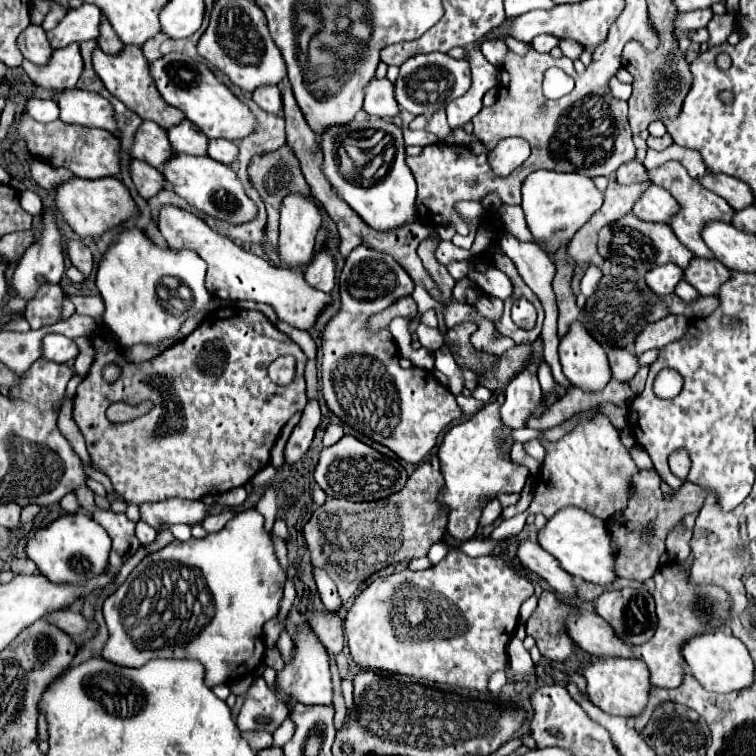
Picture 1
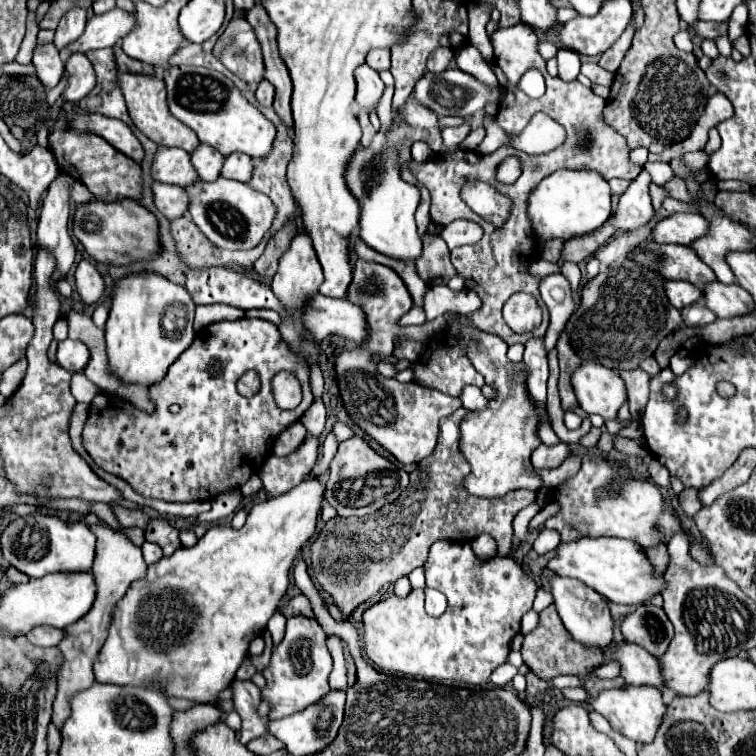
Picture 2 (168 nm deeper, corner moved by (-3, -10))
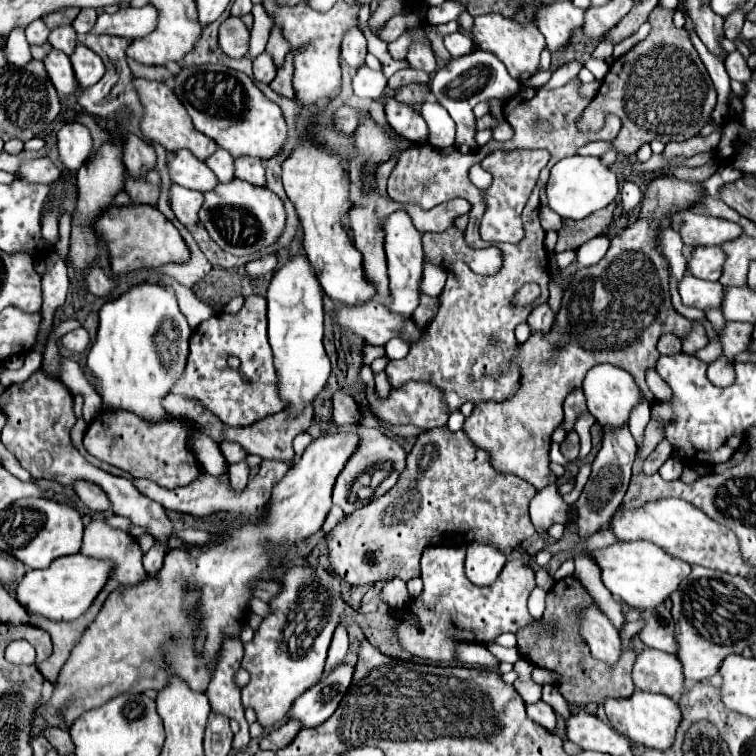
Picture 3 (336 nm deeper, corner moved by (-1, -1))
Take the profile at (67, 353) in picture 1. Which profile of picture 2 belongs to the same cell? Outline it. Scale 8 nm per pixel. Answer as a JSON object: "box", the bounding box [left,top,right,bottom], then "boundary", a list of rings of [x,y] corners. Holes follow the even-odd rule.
{"box":[56,338,90,374],"boundary":[[[66,338],[58,344],[58,354],[56,356],[58,356],[58,364],[64,370],[68,370],[70,374],[80,372],[88,364],[88,358],[90,358],[86,344],[70,340],[70,338]]]}

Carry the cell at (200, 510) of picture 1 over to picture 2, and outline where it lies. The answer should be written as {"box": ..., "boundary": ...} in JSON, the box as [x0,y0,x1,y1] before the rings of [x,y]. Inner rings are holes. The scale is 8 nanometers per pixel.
{"box":[112,506,148,528],"boundary":[[[112,506],[112,512],[116,516],[116,520],[120,522],[120,526],[130,528],[130,526],[138,526],[138,528],[146,528],[148,516],[144,512],[138,510],[128,510],[124,506]]]}

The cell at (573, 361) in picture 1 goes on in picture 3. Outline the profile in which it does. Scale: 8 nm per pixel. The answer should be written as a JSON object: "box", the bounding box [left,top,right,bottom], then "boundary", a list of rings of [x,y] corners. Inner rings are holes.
{"box":[582,363,640,425],"boundary":[[[610,363],[594,365],[582,381],[582,391],[586,395],[588,411],[602,425],[624,425],[628,421],[630,409],[640,401],[640,389],[638,389],[634,377],[628,371],[624,371],[616,365],[610,365]]]}

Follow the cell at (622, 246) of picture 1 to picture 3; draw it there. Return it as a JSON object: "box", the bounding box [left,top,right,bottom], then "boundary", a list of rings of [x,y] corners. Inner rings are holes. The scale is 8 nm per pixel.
{"box":[686,247,722,281],"boundary":[[[694,247],[686,271],[698,279],[718,281],[722,275],[722,251],[718,247]]]}

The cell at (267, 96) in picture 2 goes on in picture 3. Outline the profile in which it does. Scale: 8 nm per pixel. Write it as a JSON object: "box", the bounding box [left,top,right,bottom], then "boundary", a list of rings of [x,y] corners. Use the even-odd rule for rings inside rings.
{"box":[254,53,276,83],"boundary":[[[262,53],[254,59],[254,77],[260,83],[272,83],[272,79],[276,77],[276,67],[272,63],[272,57],[268,53]]]}

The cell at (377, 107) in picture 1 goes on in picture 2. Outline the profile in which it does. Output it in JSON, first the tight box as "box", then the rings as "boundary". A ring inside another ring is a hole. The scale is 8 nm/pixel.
{"box":[356,64,384,110],"boundary":[[[368,64],[356,68],[356,100],[362,108],[370,110],[378,104],[382,92],[384,92],[384,82],[378,78],[378,72],[372,70]]]}

